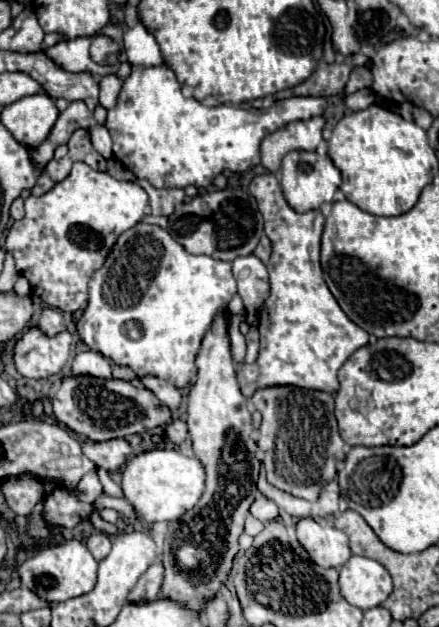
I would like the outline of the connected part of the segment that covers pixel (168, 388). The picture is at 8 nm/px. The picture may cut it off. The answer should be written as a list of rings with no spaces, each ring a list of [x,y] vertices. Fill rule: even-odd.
[[[144,376],[140,378],[142,384],[152,390],[170,410],[176,410],[180,406],[180,392],[178,388],[174,388],[170,382],[162,380],[162,378],[156,378],[156,376]]]

